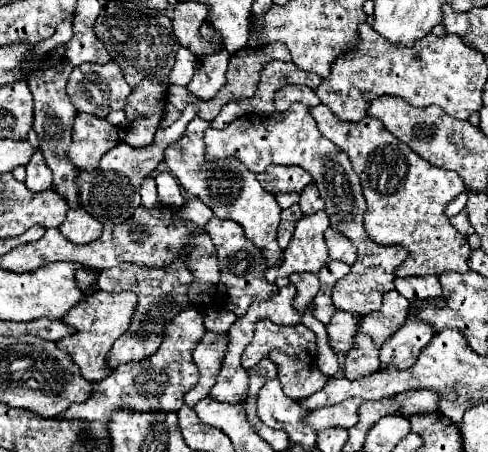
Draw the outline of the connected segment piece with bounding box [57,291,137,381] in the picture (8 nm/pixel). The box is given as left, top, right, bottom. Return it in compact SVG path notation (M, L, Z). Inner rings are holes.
M95 291L85 301L77 303L73 309L67 311L67 315L63 317L63 323L73 325L77 329L77 333L73 337L65 337L65 339L57 341L57 345L71 355L71 359L79 365L81 375L85 379L101 381L111 373L111 369L107 369L107 365L105 365L105 355L113 347L115 339L129 327L135 305L137 305L137 295L133 295L129 291L117 293L117 295L111 295L105 291Z

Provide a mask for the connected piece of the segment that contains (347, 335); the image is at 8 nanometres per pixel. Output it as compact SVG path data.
M335 311L331 323L327 325L327 335L331 349L335 353L345 353L353 347L353 335L357 331L359 317L347 311Z

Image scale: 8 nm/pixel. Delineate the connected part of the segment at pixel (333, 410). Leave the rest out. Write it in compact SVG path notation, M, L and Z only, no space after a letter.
M345 399L345 403L337 403L333 407L319 407L307 415L307 423L321 431L325 427L353 427L357 423L357 411L363 399Z

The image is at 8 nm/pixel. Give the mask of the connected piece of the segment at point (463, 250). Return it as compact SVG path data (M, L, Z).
M317 105L309 109L313 119L319 125L319 131L333 141L339 149L343 149L349 159L351 165L355 169L355 173L361 179L361 187L363 187L363 195L367 199L367 213L365 213L365 231L367 235L381 245L403 245L409 249L409 257L403 265L397 267L395 275L397 277L427 277L427 275L441 275L445 271L455 271L455 273L465 273L469 271L469 253L471 247L465 239L465 235L461 235L455 227L451 227L447 215L445 215L445 205L459 193L465 191L465 183L463 179L447 169L437 169L435 165L431 165L429 161L425 161L423 157L417 157L417 153L413 149L409 149L409 145L397 141L381 121L373 119L373 117L365 117L361 121L349 123L349 121L341 121L337 119L329 107L325 105Z

